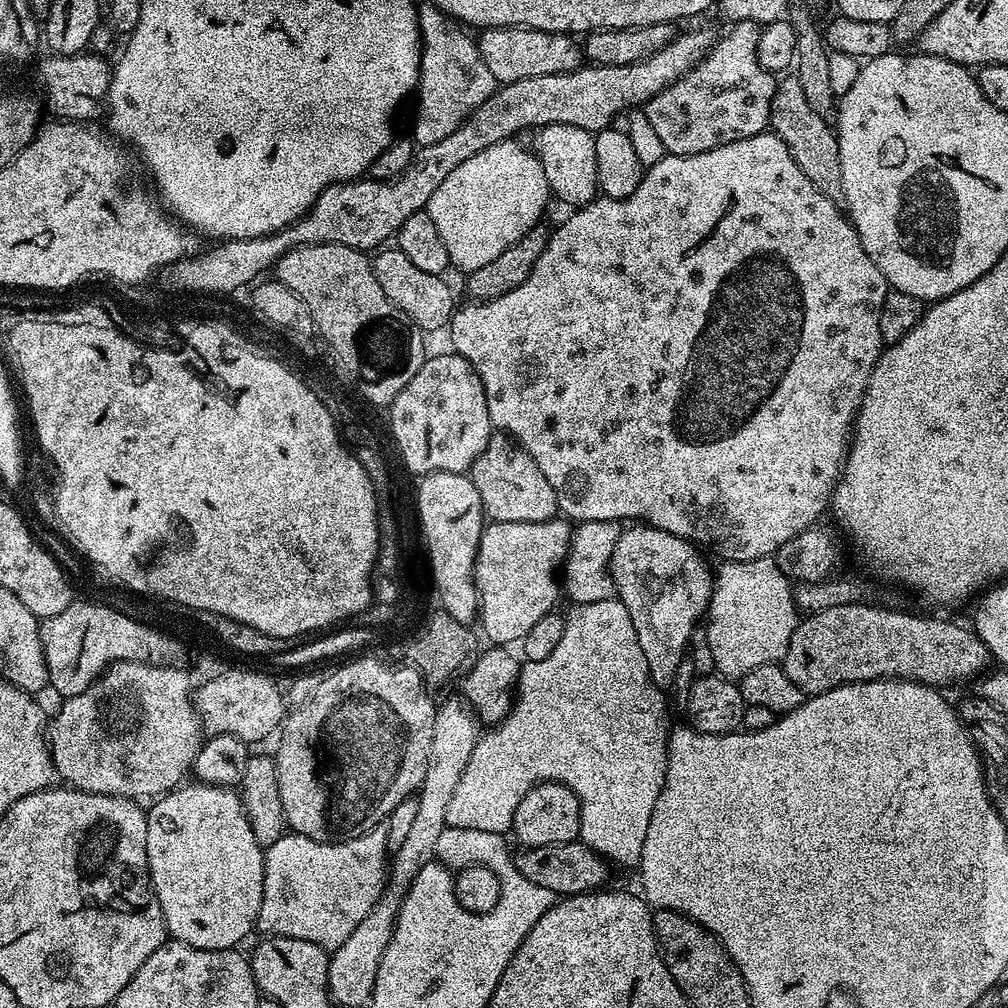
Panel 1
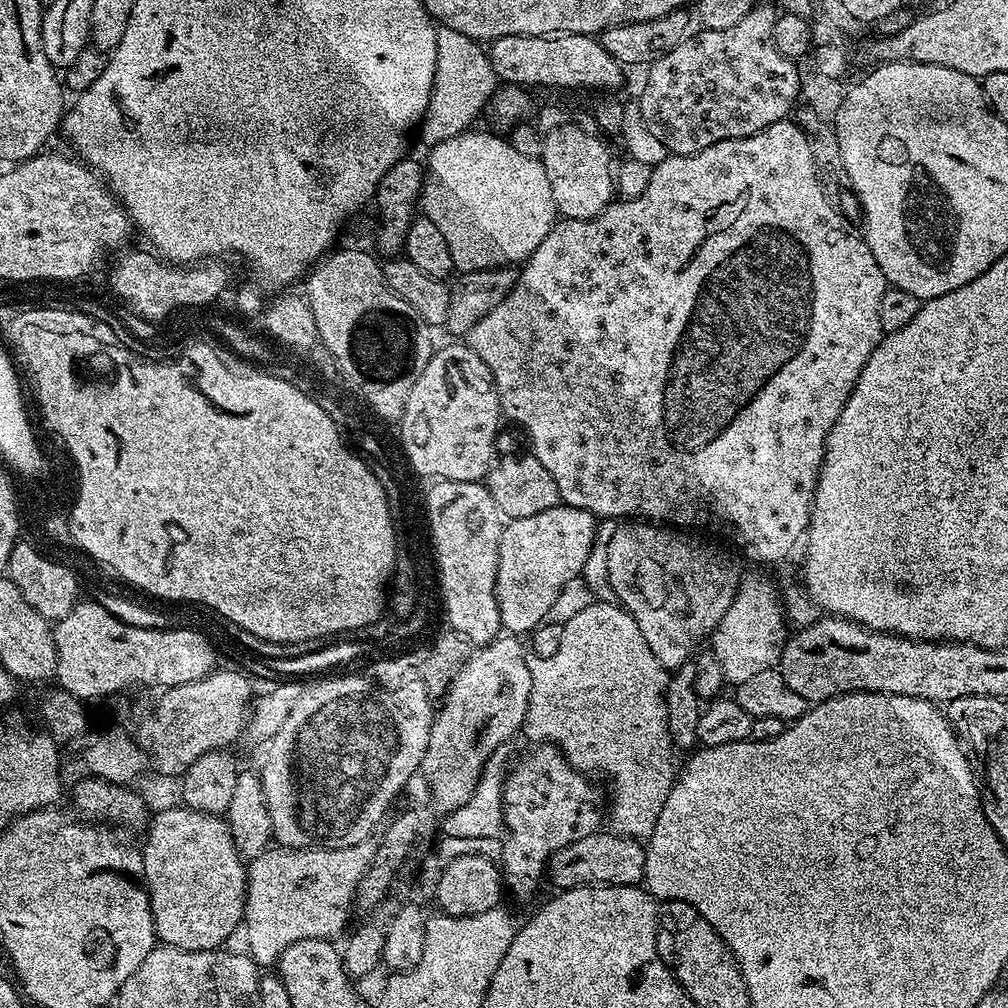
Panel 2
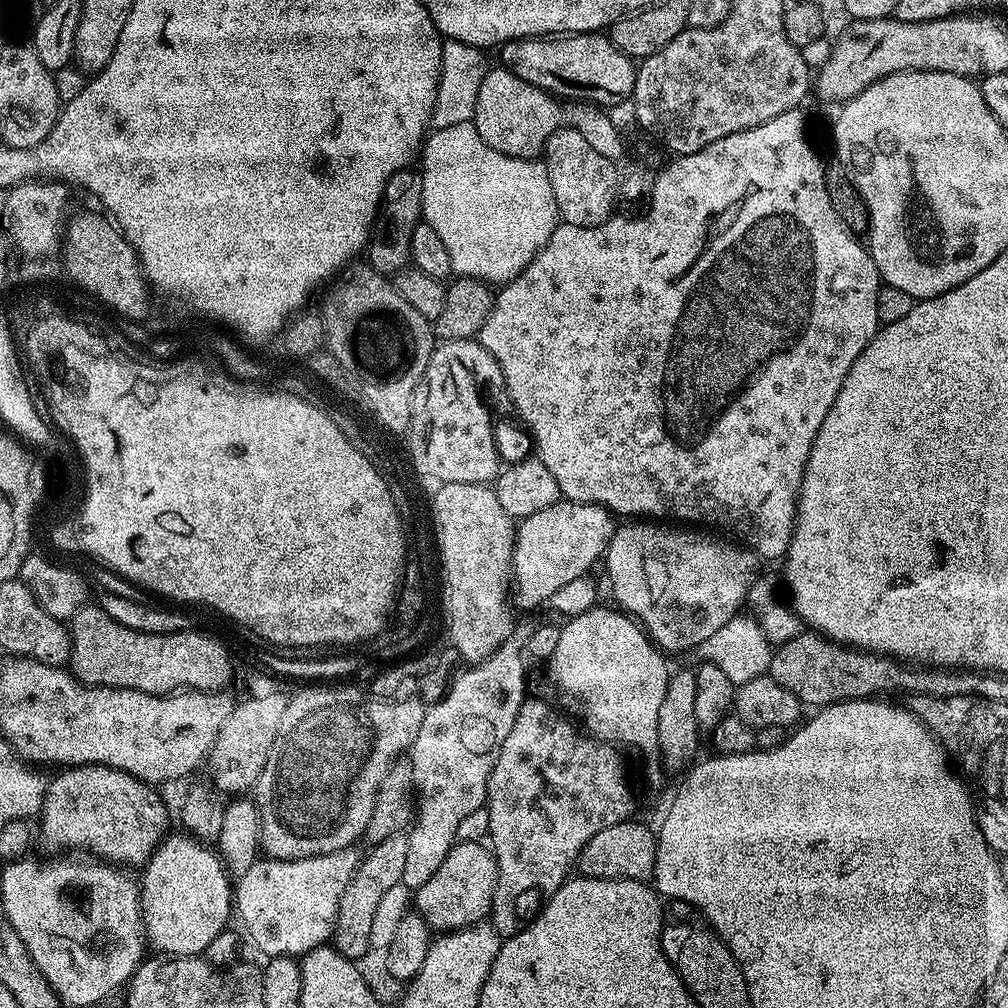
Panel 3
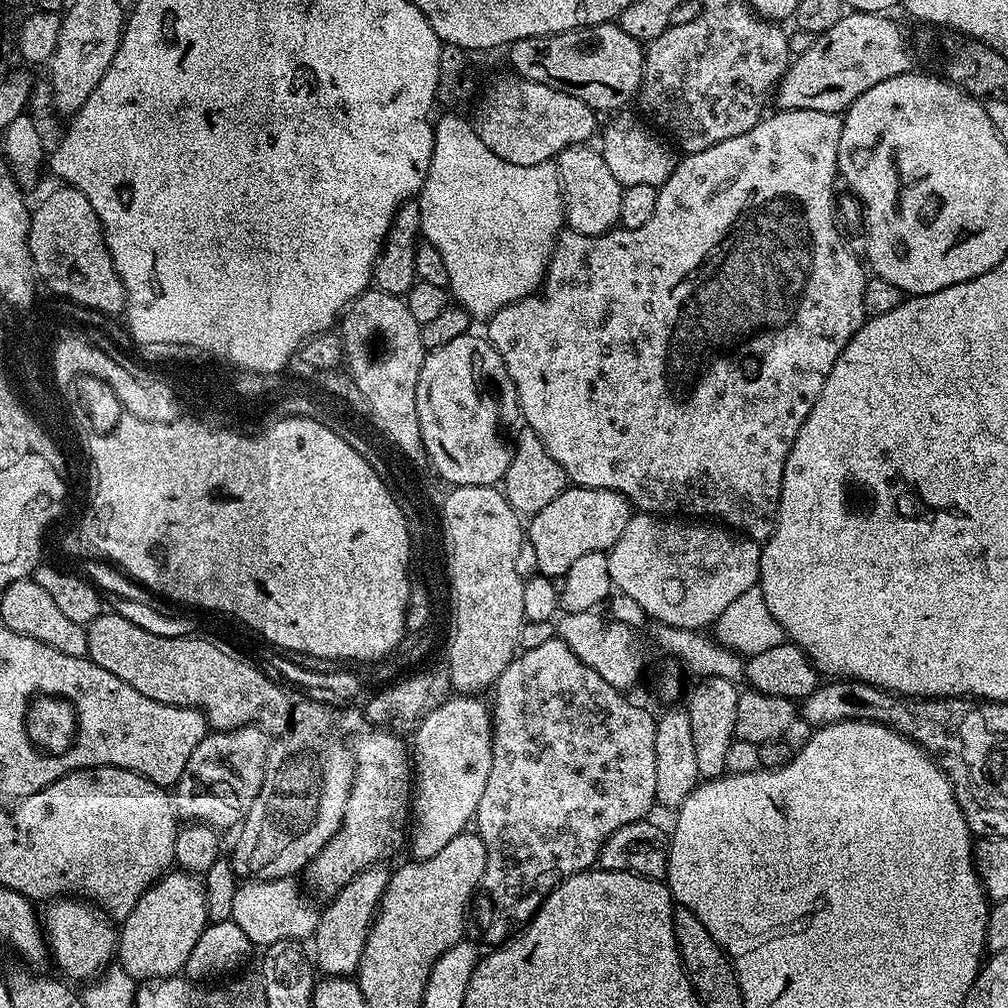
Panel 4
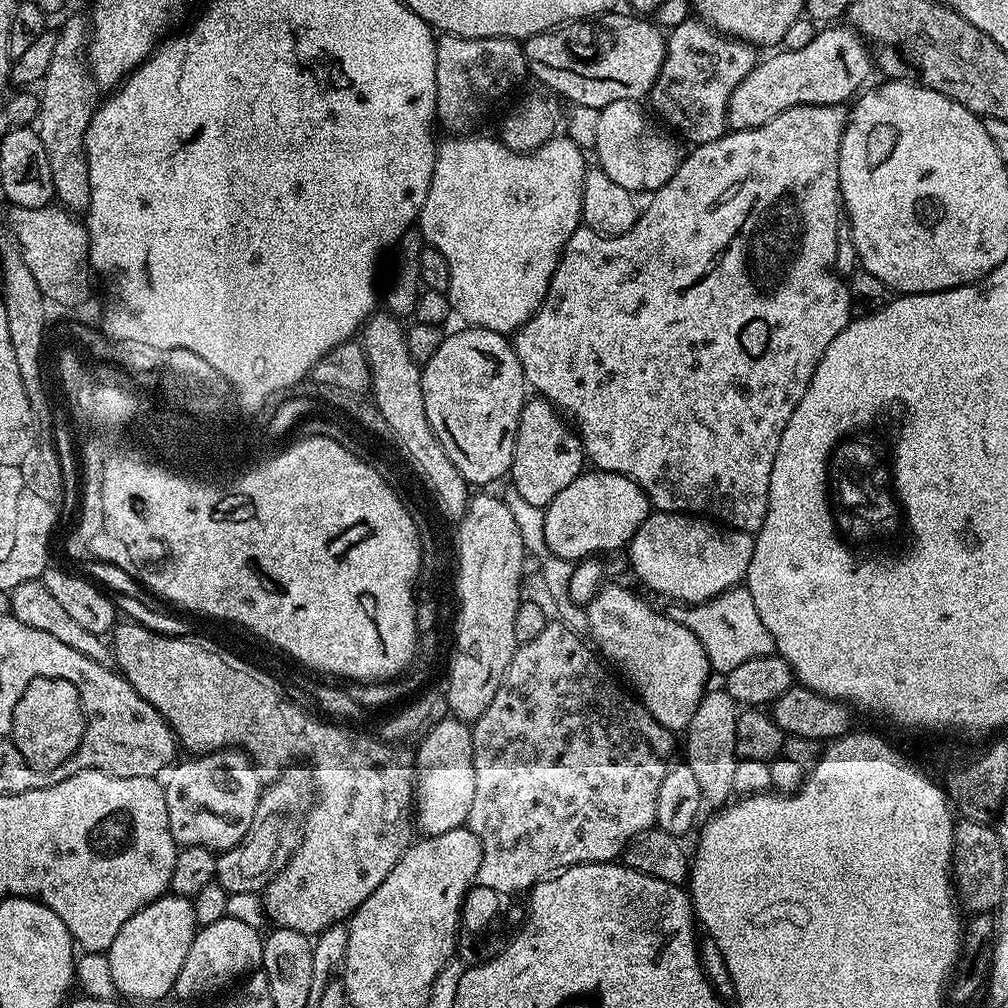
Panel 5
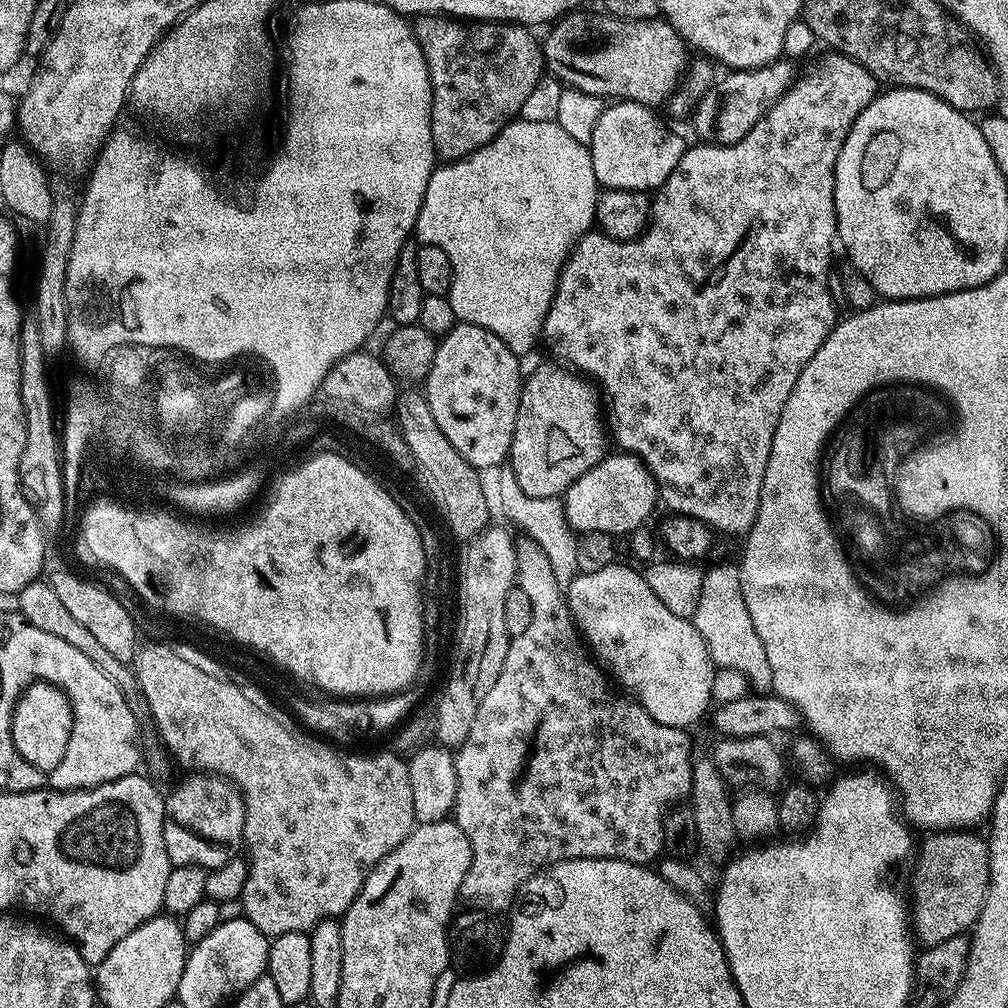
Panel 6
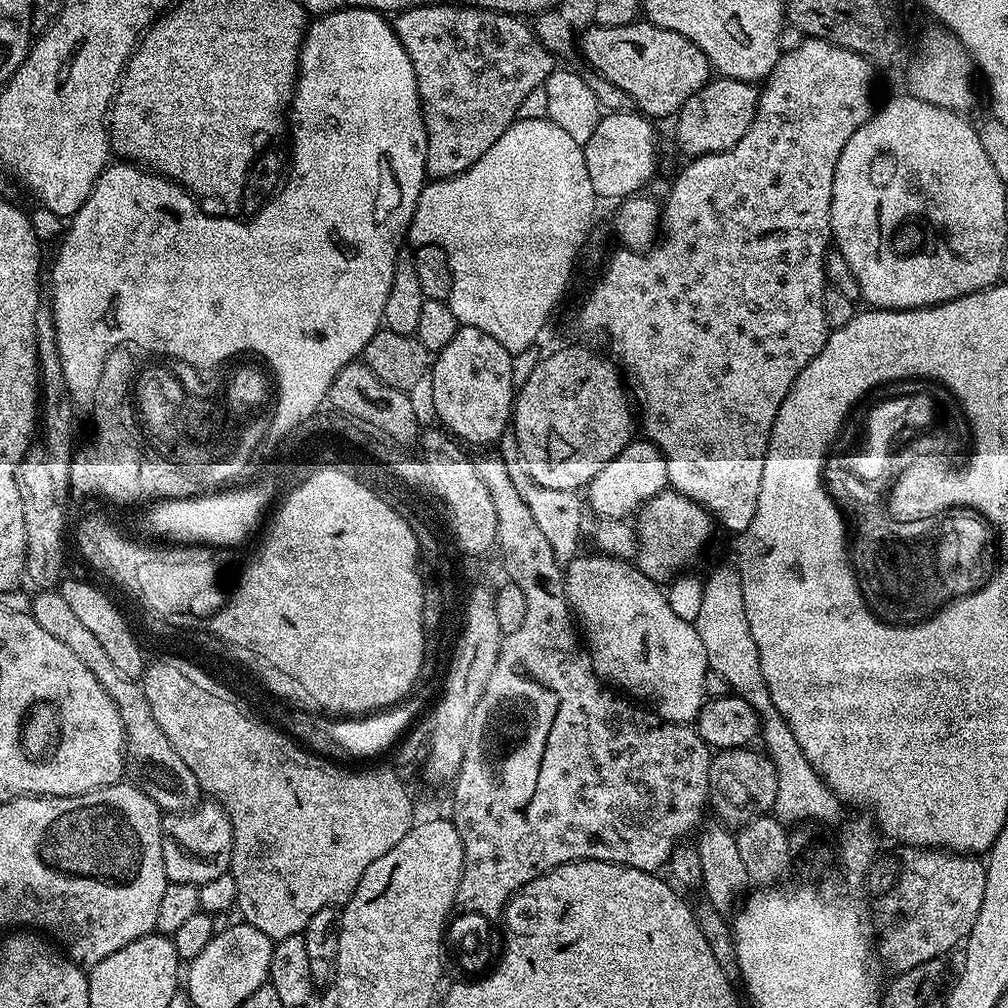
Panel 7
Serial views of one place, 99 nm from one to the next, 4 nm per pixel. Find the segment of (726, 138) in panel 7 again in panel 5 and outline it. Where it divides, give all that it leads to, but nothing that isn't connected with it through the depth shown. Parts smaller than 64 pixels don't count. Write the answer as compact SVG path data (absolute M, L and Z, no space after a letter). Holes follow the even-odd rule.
M840 26L821 27L802 50L776 50L773 56L765 60L763 57L730 94L729 129L741 132L757 128L770 122L770 118L778 118L782 110L794 106L851 101L869 83L868 75L874 72L874 57L864 37L855 28L836 27Z

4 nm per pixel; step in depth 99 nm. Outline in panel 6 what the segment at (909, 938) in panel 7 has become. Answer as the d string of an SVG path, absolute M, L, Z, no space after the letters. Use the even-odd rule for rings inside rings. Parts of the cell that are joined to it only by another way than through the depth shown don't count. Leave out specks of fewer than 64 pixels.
M936 830L924 840L924 854L920 858L920 869L917 870L916 876L920 881L916 884L916 908L914 904L914 932L924 946L931 946L945 942L948 938L954 938L955 935L962 935L976 927L976 920L982 914L982 906L986 902L988 893L988 841L983 835L979 836L976 830Z

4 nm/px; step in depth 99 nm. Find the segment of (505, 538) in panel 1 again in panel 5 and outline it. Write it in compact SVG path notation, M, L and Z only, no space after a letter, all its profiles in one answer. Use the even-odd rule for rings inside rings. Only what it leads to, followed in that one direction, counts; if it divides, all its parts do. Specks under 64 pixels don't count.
M585 470L544 509L544 541L551 555L579 562L628 546L649 513L648 495L633 480L617 472Z

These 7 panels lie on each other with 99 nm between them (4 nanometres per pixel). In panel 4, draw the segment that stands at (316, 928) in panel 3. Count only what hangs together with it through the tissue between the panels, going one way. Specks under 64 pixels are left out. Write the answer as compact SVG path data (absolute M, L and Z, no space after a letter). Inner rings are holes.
M295 879L250 880L241 883L234 894L234 914L231 920L242 926L253 946L267 946L283 940L307 941L316 935L320 912L300 893Z

